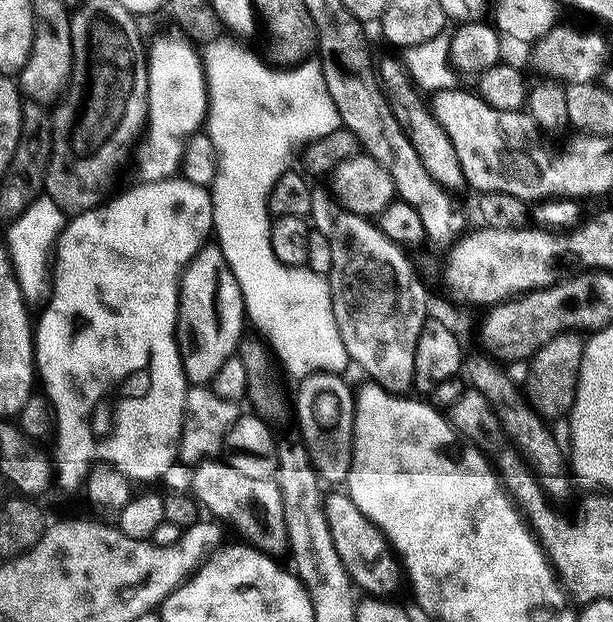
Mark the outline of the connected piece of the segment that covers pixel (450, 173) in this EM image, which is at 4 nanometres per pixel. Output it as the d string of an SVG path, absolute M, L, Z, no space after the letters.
M399 59L379 61L378 79L383 87L384 94L388 98L388 104L392 108L392 113L398 118L398 122L404 128L408 140L418 150L418 158L422 160L422 166L426 168L426 174L434 182L445 190L451 188L465 187L462 166L458 162L458 154L454 151L454 142L450 142L450 134L442 130L442 126L437 122L435 115L420 101L421 93L412 82L412 77L408 75L403 63Z

